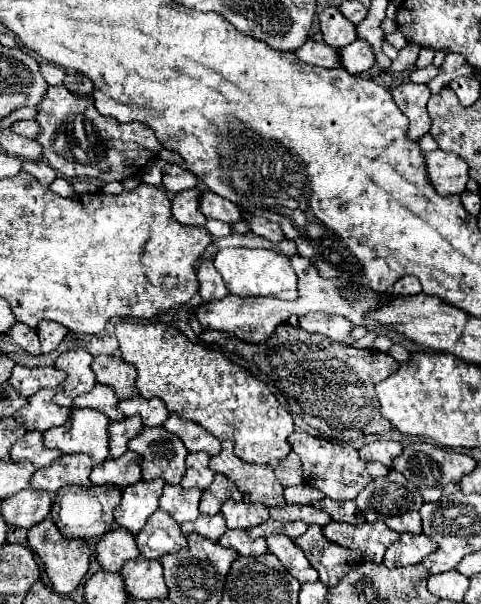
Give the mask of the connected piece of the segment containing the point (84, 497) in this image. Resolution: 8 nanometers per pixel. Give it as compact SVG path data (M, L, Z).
M65 485L57 491L57 517L55 525L61 531L63 537L67 539L91 539L91 537L101 537L109 529L113 529L113 511L119 505L121 499L121 489L103 485L103 487L75 487L75 485Z

